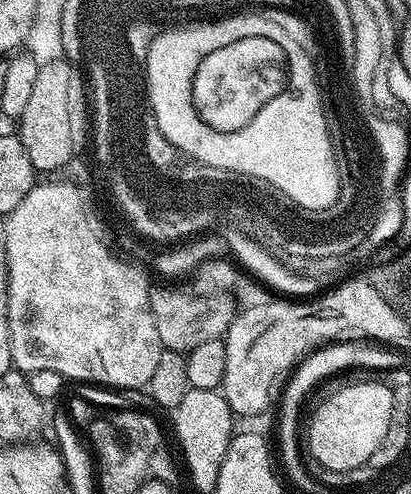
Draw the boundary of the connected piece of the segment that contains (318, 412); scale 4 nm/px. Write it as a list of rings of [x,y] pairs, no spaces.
[[[378,379],[363,380],[360,384],[347,384],[336,392],[331,392],[311,412],[311,421],[307,424],[307,440],[305,436],[305,448],[311,451],[310,459],[329,471],[337,471],[346,474],[356,468],[362,469],[363,463],[381,446],[381,438],[385,438],[385,430],[389,430],[389,418],[394,408],[392,394]]]

